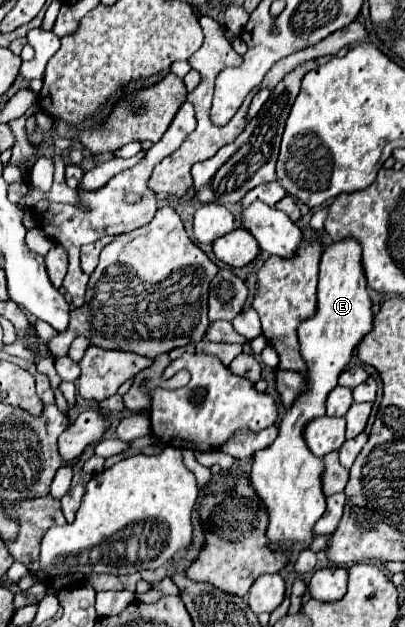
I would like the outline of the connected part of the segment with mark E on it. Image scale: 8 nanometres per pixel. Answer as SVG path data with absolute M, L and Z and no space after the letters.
M352 238L336 242L324 250L320 260L316 314L298 326L300 354L306 362L306 388L280 418L278 438L274 444L262 448L254 456L250 478L256 494L270 510L270 524L266 534L272 542L310 540L314 536L312 526L326 508L326 496L322 492L324 462L310 452L302 434L310 420L326 414L326 398L336 388L340 372L350 362L352 352L360 340L372 330L374 314L360 258L362 248Z

